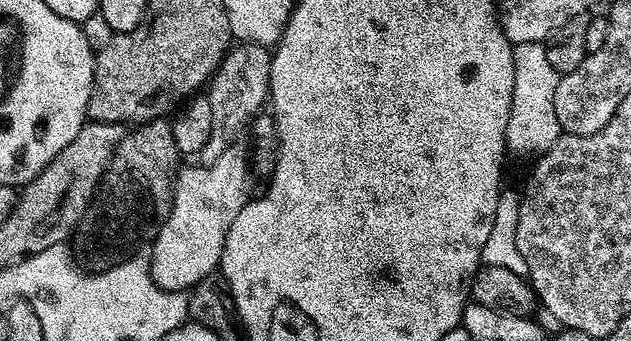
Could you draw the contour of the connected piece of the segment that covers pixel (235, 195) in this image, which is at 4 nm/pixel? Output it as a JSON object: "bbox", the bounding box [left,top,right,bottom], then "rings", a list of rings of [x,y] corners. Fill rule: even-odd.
{"bbox":[148,144,248,292],"rings":[[[235,144],[229,146],[224,152],[224,156],[220,156],[216,161],[209,164],[197,164],[198,166],[186,166],[183,165],[179,169],[178,177],[174,179],[174,203],[170,209],[170,215],[168,220],[158,230],[158,234],[154,238],[152,245],[149,247],[150,254],[148,253],[148,261],[150,263],[150,275],[152,280],[162,290],[180,290],[183,292],[189,291],[200,280],[204,280],[209,274],[215,273],[219,269],[222,261],[222,253],[224,252],[224,244],[226,243],[226,237],[228,236],[228,228],[232,228],[232,220],[236,220],[236,216],[240,216],[240,212],[244,208],[244,204],[248,200],[248,194],[246,194],[246,170],[248,174],[248,154],[245,149],[241,150],[241,145]]]}

